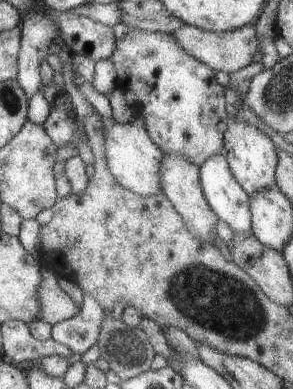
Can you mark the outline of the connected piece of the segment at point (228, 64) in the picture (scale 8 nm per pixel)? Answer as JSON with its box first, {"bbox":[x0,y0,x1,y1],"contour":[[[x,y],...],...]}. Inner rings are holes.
{"bbox":[173,23,258,74],"contour":[[[255,23],[224,32],[208,32],[195,26],[182,24],[174,31],[173,37],[187,53],[191,54],[191,57],[204,63],[214,72],[224,71],[227,74],[249,65],[253,53],[258,49]]]}

